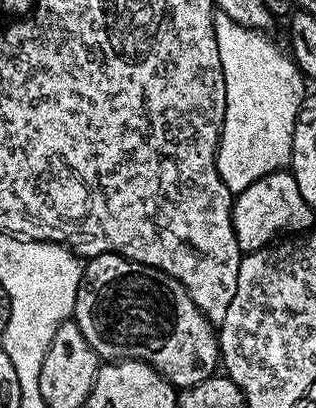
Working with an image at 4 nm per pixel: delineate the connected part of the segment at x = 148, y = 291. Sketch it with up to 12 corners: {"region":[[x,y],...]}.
{"region":[[111,251],[72,319],[99,360],[175,389],[219,370],[215,324],[180,281]]}

